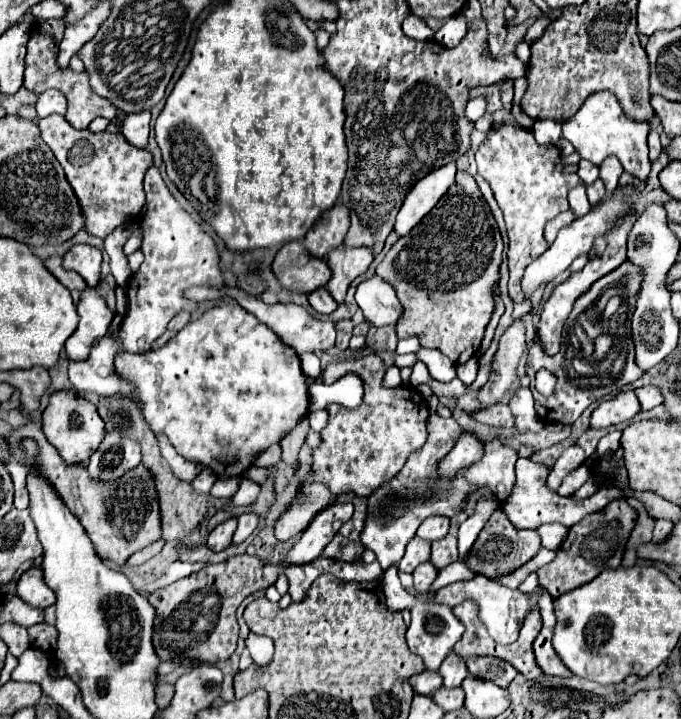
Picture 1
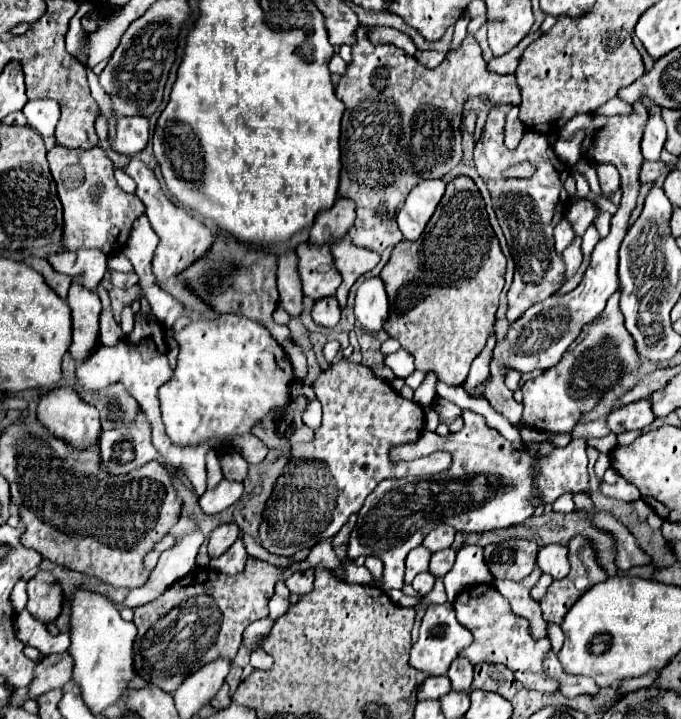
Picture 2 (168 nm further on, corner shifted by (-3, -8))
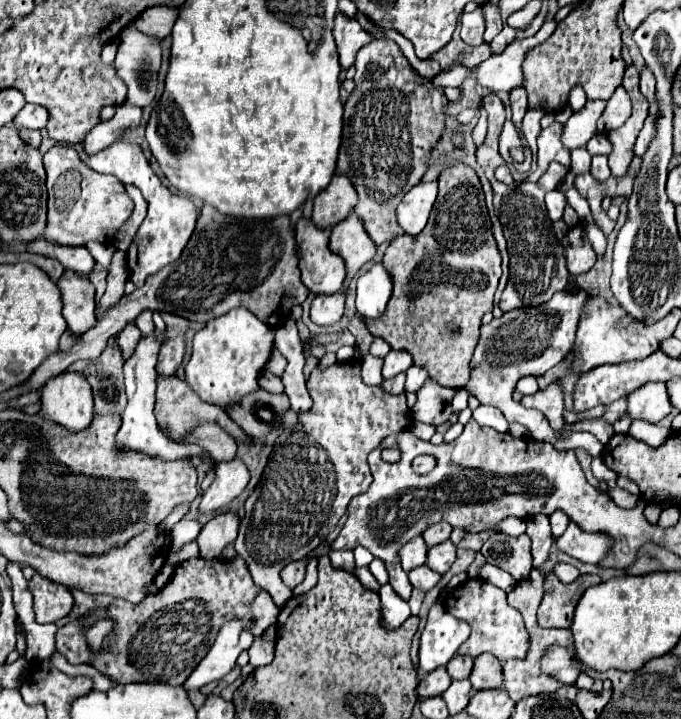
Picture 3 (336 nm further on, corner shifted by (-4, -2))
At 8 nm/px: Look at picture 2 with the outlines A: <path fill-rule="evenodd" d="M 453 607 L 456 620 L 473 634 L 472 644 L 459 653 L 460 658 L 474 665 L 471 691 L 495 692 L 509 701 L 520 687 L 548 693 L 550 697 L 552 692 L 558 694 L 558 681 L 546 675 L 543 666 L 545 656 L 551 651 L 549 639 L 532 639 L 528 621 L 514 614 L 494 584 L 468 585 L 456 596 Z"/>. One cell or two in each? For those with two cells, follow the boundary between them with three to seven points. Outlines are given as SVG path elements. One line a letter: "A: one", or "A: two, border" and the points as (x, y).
A: two, border (474, 665), (482, 661), (503, 663), (520, 686)

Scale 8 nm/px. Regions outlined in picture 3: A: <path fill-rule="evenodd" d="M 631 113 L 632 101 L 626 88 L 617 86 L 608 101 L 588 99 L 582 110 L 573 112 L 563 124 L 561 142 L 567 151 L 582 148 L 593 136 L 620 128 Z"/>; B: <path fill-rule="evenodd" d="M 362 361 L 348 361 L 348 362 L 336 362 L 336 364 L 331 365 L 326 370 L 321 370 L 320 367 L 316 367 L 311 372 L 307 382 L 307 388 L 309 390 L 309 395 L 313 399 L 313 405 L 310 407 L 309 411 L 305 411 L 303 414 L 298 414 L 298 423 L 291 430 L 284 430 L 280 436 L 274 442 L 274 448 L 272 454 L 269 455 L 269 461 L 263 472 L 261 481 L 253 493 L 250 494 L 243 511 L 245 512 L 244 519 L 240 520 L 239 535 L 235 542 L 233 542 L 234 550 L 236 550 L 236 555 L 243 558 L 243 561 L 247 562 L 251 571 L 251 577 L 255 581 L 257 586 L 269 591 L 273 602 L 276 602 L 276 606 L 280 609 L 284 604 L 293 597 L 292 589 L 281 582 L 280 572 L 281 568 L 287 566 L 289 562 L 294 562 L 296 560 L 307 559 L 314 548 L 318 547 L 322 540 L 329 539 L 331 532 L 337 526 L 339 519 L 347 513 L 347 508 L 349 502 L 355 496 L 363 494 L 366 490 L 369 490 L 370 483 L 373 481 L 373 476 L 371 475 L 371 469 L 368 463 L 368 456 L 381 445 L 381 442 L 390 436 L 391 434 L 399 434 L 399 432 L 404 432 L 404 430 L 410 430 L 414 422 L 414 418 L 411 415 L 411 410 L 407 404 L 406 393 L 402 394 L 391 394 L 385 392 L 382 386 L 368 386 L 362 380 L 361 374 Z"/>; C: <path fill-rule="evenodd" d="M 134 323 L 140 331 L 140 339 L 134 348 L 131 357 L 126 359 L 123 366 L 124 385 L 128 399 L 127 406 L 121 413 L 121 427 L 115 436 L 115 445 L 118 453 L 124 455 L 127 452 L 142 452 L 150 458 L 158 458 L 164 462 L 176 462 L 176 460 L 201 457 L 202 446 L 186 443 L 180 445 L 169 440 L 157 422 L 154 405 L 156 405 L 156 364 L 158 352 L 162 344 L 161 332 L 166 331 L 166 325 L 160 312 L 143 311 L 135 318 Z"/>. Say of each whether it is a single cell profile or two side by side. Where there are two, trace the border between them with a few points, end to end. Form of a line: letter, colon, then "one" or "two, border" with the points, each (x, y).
A: two, border (607, 101), (598, 118), (596, 134)
B: one
C: two, border (154, 312), (152, 314), (155, 328), (153, 332), (141, 337)

